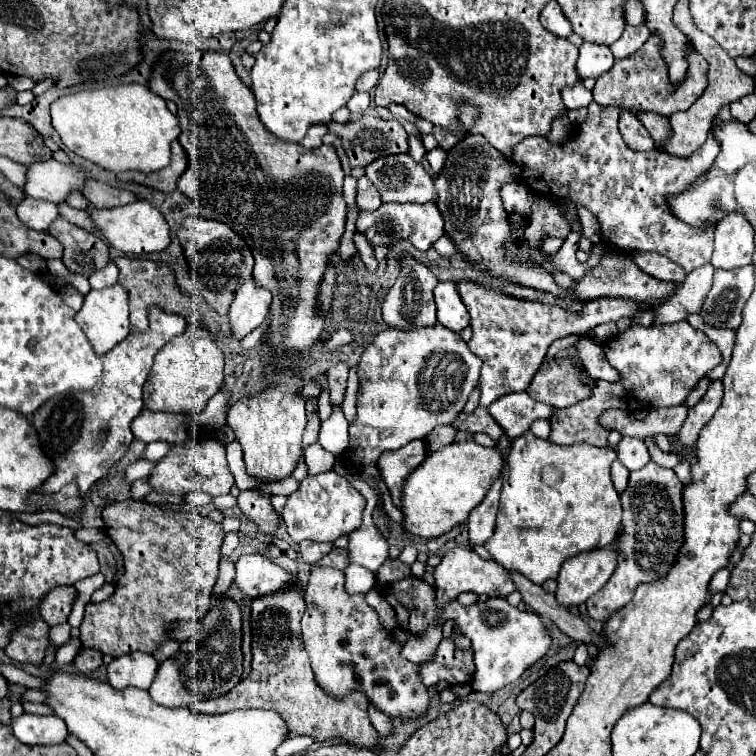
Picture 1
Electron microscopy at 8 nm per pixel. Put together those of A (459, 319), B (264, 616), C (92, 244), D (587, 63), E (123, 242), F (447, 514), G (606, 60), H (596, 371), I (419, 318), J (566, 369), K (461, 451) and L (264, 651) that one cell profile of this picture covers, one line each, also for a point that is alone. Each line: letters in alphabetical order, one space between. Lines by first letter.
A
B L
C
D G
E
F K
H
I
J

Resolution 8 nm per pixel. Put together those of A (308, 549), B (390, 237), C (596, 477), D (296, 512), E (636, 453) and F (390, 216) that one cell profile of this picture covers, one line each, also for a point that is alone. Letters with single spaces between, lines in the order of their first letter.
A
B F
C
D
E

